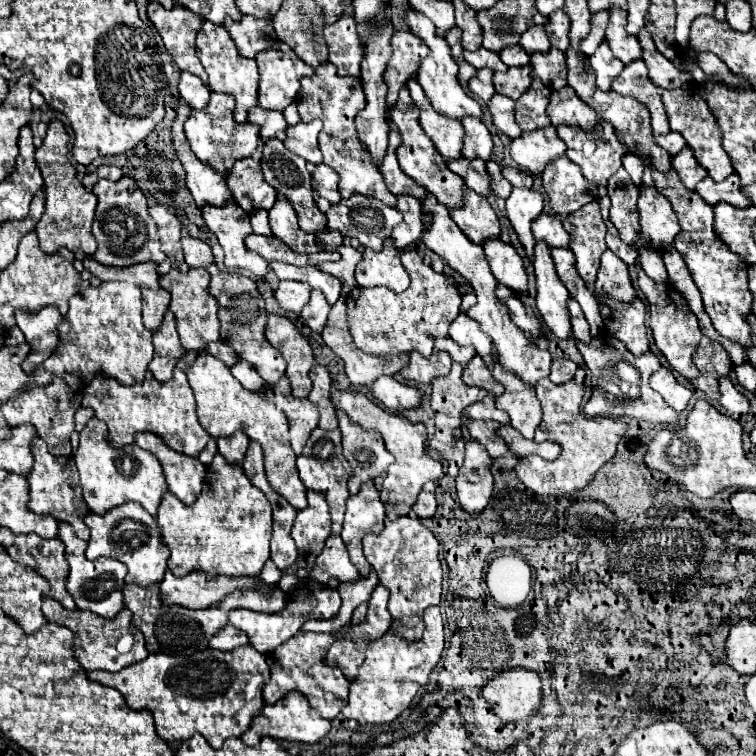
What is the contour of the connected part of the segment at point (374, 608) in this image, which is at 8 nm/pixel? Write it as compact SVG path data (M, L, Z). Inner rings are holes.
M376 588L372 594L372 600L368 602L368 616L362 624L356 624L352 628L352 632L342 640L336 642L334 646L338 646L338 650L328 650L328 664L332 664L334 668L340 668L348 680L352 680L352 676L358 672L358 668L364 662L364 654L368 650L368 646L378 640L380 636L384 636L384 632L390 626L390 614L388 614L388 602L384 598L388 598L388 592L384 588Z

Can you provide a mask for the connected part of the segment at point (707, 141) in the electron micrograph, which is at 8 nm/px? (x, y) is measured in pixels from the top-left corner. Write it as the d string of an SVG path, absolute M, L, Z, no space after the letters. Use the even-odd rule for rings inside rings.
M686 88L684 92L662 90L662 102L664 102L668 118L670 118L670 128L684 136L684 140L692 148L696 160L708 170L710 178L716 180L716 182L722 182L730 174L734 174L734 168L732 168L732 164L728 160L728 154L722 148L722 134L720 134L718 122L716 122L712 110L708 108L704 96L698 90L692 90L692 88Z

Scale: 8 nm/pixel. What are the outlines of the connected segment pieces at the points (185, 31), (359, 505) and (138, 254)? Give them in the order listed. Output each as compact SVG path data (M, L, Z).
M150 2L148 4L148 18L154 28L160 32L164 46L178 68L202 78L208 82L208 76L196 56L196 34L204 24L204 18L184 6L174 6L172 10L164 10L164 6Z
M372 480L364 482L360 492L346 502L346 518L342 528L342 540L346 542L352 564L360 570L360 576L368 576L370 564L362 552L362 538L370 532L382 532L386 508Z
M122 176L118 182L110 180L98 180L92 188L98 196L96 206L96 218L92 226L92 234L98 242L98 250L90 256L98 264L104 266L134 266L138 262L152 260L158 264L158 274L166 274L168 268L168 256L160 250L160 238L156 234L156 224L152 216L148 214L148 204L144 192L136 186L136 182L130 176Z

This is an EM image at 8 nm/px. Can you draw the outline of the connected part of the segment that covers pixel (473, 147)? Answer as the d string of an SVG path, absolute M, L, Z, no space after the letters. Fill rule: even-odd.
M464 116L462 124L466 128L462 156L464 158L488 160L490 152L492 152L492 136L490 136L486 124L480 118L474 118L474 116Z

